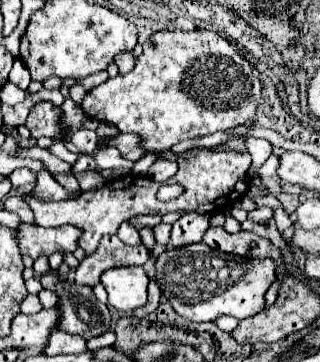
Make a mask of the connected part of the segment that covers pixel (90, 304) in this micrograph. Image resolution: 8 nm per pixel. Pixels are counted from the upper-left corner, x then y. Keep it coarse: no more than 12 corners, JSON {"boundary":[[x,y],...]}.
{"boundary":[[61,284],[43,288],[57,292],[59,330],[91,340],[111,328],[111,312],[91,288]]}

